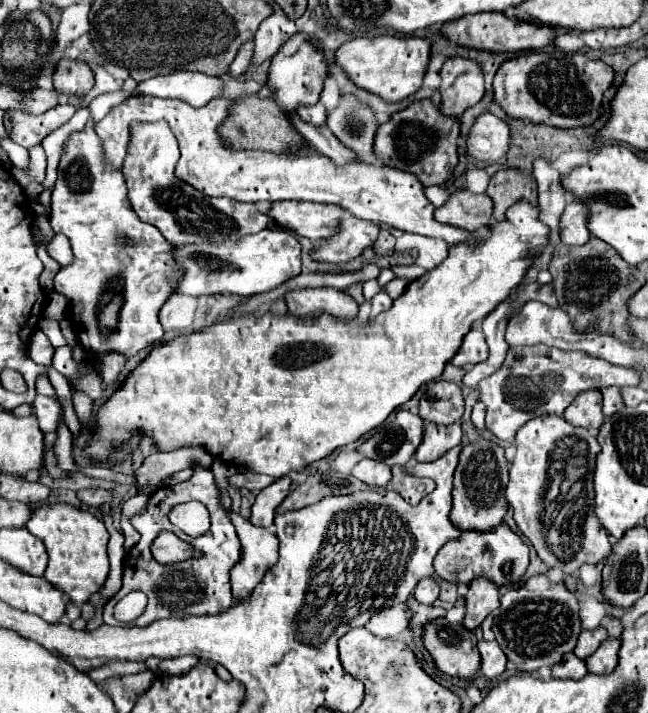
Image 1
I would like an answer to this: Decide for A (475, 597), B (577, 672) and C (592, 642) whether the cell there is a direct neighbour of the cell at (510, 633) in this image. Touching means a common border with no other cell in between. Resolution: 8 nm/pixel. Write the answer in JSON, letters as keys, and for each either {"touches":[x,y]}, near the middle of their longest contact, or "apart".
{"A":{"touches":[499,604]},"B":{"touches":[562,658]},"C":{"touches":[577,640]}}

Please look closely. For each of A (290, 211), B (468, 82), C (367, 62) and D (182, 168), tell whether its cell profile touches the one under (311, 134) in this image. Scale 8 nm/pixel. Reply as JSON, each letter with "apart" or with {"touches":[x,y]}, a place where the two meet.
{"A":"apart","B":"apart","C":"apart","D":{"touches":[330,158]}}

